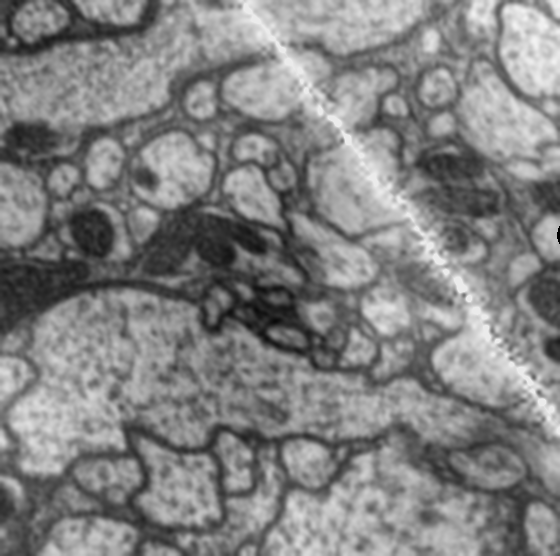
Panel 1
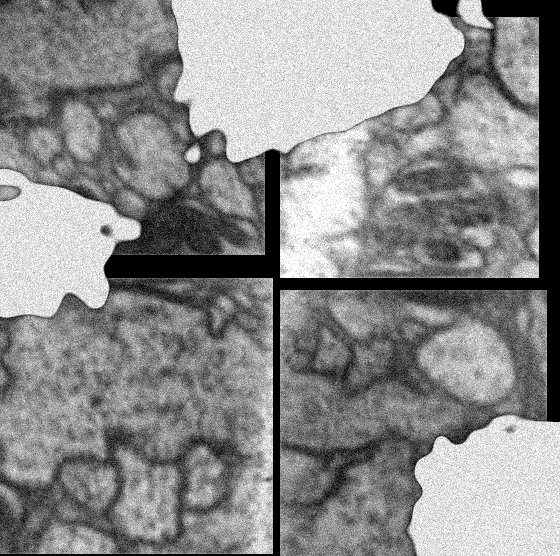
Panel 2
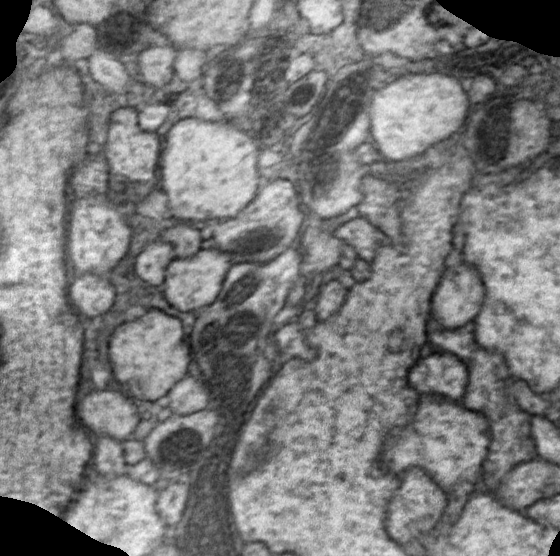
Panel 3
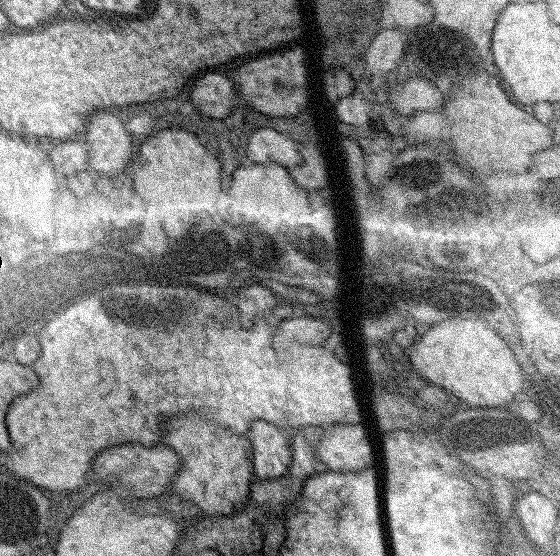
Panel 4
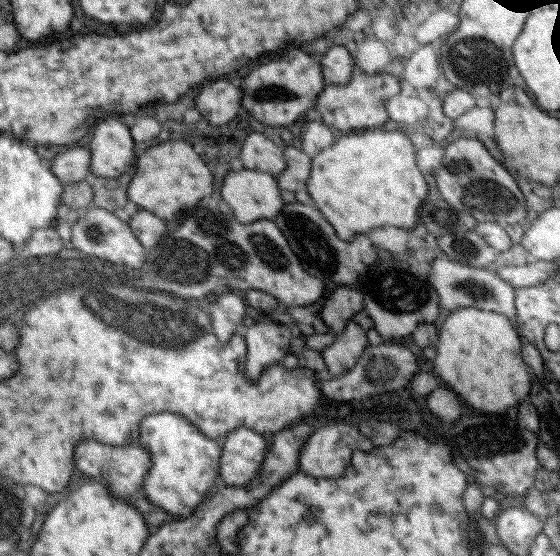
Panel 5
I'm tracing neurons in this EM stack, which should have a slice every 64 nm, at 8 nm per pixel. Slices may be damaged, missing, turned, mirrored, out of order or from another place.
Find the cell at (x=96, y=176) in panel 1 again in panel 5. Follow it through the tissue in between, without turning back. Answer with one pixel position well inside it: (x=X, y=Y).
(x=112, y=149)

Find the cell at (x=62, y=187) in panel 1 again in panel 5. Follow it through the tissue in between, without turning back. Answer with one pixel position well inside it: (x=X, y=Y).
(x=71, y=166)

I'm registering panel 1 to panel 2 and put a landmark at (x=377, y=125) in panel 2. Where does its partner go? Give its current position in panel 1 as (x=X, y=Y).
(x=413, y=100)

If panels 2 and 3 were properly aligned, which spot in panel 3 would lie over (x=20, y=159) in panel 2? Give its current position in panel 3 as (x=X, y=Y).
(x=115, y=493)

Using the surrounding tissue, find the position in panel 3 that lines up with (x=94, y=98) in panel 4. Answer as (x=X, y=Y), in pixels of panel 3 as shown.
(x=63, y=404)

